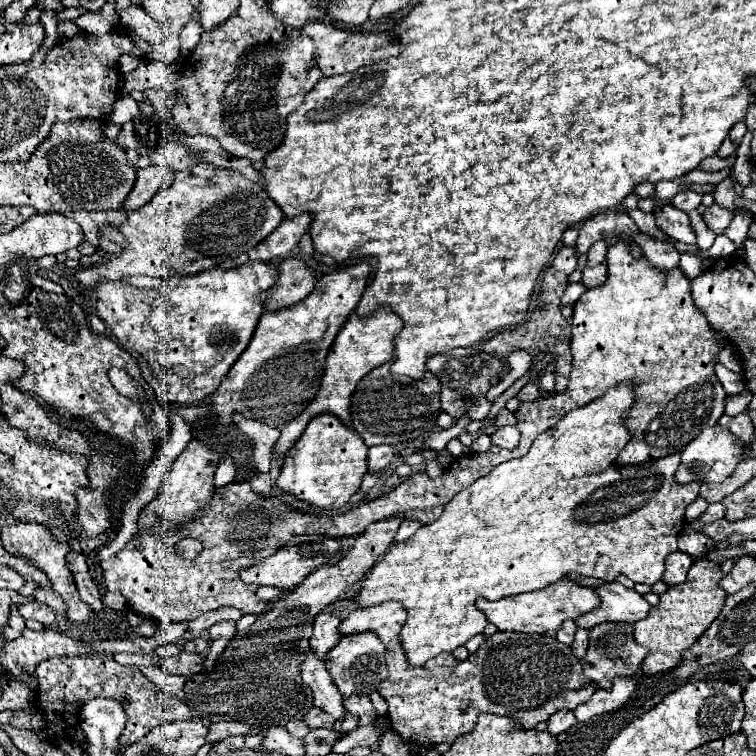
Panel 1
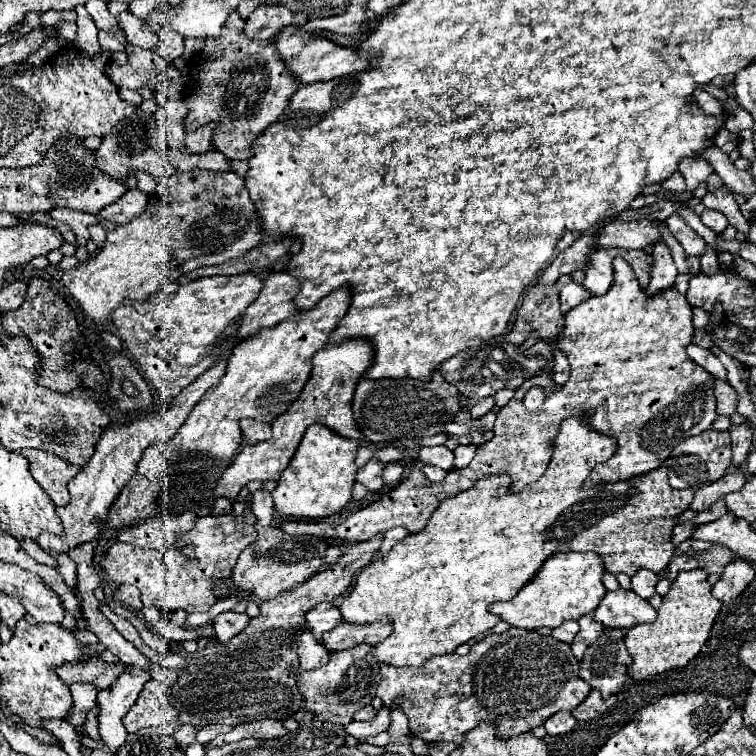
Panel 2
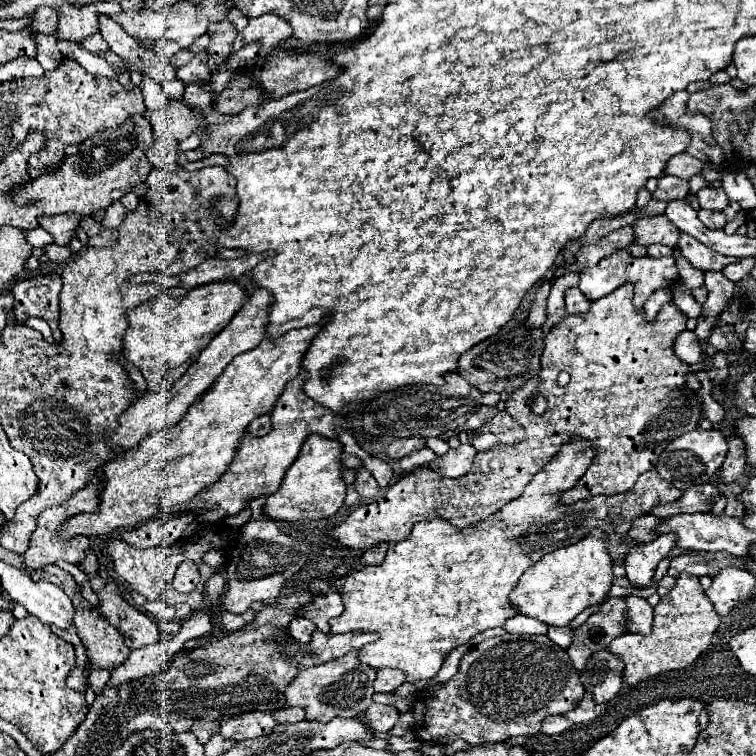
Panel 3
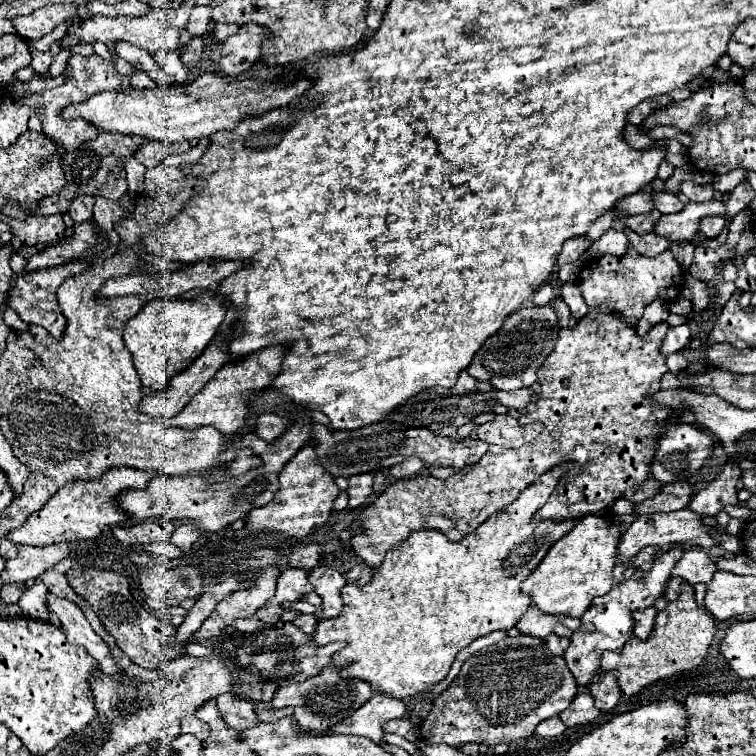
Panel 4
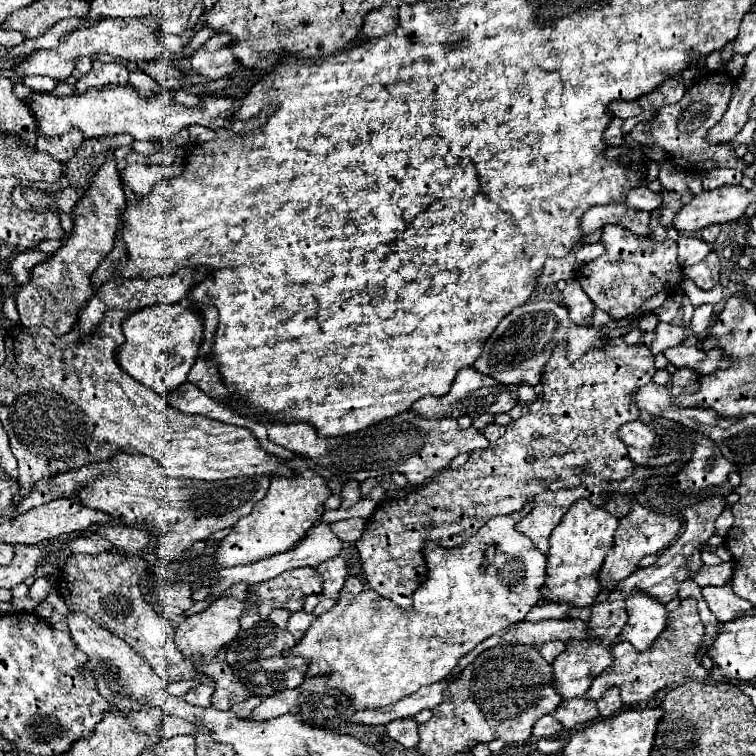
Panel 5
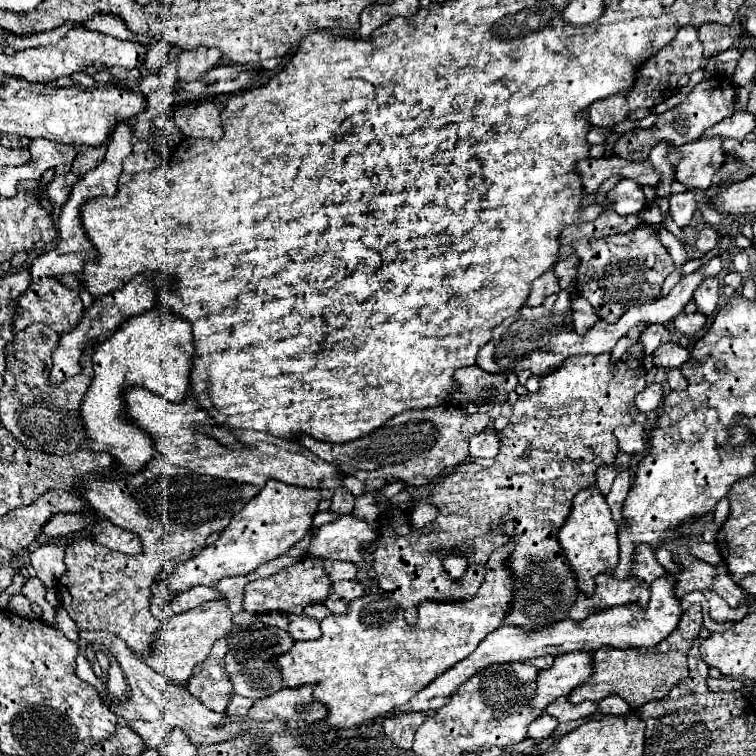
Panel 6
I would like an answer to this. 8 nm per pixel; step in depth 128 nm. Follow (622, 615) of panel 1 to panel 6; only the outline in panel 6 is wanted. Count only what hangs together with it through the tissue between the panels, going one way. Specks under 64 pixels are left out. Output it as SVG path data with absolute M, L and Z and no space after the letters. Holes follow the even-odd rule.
M666 574L650 584L650 600L644 610L640 610L640 602L624 604L624 606L614 606L608 610L602 610L598 614L588 616L580 624L576 624L572 618L564 618L556 624L550 624L548 628L540 628L540 632L524 632L522 628L512 628L502 624L496 628L496 632L488 634L480 646L460 664L452 666L448 672L444 672L440 678L432 680L426 688L422 688L400 712L426 712L426 710L438 710L442 708L452 692L464 684L474 672L480 668L486 668L490 664L500 664L500 662L516 662L516 660L530 660L536 656L544 654L562 654L562 652L574 652L574 650L590 650L596 652L602 646L612 646L612 648L652 648L660 640L664 640L680 622L682 608L678 598L674 596L674 576Z

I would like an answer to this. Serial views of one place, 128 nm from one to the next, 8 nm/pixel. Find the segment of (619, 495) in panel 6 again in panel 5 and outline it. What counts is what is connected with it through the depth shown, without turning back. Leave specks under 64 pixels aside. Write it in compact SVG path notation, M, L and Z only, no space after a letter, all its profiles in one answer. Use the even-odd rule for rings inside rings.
M632 500L632 512L624 518L620 518L620 526L614 534L614 546L608 552L602 572L600 572L600 584L618 584L620 580L628 578L632 572L636 572L638 562L648 556L648 554L658 554L666 544L670 544L682 530L682 522L684 518L680 516L660 516L654 514L652 510L644 508L640 502Z

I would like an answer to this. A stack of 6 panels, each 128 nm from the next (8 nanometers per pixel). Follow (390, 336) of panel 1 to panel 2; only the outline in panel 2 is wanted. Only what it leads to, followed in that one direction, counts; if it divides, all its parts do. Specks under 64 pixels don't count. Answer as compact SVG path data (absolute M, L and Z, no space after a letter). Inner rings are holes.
M344 340L344 344L332 344L332 348L322 348L316 352L312 358L314 368L312 368L312 378L308 380L304 392L300 398L288 408L284 416L278 416L272 424L272 438L260 444L246 444L242 452L236 456L236 460L228 466L228 470L220 476L216 488L214 488L214 498L226 496L228 500L236 500L238 492L252 480L278 480L280 472L288 466L292 460L304 430L314 424L326 424L332 428L336 434L344 438L354 438L362 440L360 430L356 428L354 416L352 416L352 392L362 378L362 374L372 366L372 344L368 340Z

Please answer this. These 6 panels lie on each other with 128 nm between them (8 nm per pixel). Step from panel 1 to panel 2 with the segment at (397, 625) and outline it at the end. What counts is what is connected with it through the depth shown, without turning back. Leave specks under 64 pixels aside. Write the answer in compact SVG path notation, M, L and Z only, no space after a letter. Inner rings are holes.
M388 618L374 620L372 624L338 624L334 630L324 634L324 646L330 652L346 650L356 644L368 642L378 644L380 640L386 640L392 634L392 622Z

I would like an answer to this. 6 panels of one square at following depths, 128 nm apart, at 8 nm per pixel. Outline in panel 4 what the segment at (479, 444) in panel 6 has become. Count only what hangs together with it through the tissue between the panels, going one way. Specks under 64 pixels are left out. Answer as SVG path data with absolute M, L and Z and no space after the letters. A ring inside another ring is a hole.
M498 414L494 420L482 424L476 428L474 436L486 444L498 444L498 446L520 446L524 442L534 440L542 432L542 422L530 422L526 428L518 422L512 414Z

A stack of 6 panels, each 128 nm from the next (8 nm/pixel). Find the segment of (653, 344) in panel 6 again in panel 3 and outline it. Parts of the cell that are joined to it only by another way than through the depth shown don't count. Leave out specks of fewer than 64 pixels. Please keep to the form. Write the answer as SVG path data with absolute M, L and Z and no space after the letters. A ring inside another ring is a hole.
M682 332L676 342L674 342L674 352L680 360L684 360L686 364L698 364L706 358L706 352L700 344L700 340L696 338L694 332Z

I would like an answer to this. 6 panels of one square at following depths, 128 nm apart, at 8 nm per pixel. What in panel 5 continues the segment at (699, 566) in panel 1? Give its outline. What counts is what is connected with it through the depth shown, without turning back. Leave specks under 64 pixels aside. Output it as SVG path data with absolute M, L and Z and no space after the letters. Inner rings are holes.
M684 598L680 606L668 614L668 628L664 628L664 632L656 638L656 644L652 644L652 648L644 652L636 652L628 642L618 642L612 648L614 662L600 676L596 676L590 690L586 692L586 698L600 700L604 690L608 690L610 686L618 686L622 688L622 702L640 704L640 702L648 702L648 698L652 698L654 692L658 692L668 684L678 684L686 678L706 678L708 671L696 658L702 636L704 636L704 624L698 616L696 600Z

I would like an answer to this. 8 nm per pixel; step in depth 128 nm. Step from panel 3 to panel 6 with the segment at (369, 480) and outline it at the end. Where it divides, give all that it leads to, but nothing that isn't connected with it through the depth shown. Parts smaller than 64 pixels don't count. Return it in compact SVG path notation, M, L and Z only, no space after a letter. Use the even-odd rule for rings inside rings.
M340 488L340 492L334 492L332 506L330 506L332 512L336 512L336 514L350 514L352 508L354 508L354 496L346 488Z

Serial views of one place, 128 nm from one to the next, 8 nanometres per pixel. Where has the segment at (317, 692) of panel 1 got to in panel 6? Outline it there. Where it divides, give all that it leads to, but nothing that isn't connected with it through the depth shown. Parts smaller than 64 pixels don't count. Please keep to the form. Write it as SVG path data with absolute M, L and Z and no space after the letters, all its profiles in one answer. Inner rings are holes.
M290 614L290 636L294 640L318 640L322 636L318 620L306 616L306 614Z

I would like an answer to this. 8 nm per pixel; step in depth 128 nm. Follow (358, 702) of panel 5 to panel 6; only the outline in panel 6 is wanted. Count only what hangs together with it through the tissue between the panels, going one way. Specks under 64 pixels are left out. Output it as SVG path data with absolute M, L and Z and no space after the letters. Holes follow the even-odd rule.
M514 542L504 544L498 548L490 560L488 560L488 574L482 582L476 596L468 602L450 604L450 602L434 602L434 600L422 600L418 604L418 624L410 626L404 620L402 610L392 608L394 604L386 602L378 594L364 594L362 598L352 600L346 614L340 616L326 616L324 622L324 634L320 640L312 642L296 642L290 652L280 656L278 662L282 666L282 678L288 688L304 684L314 684L314 698L324 702L328 706L328 718L326 722L336 728L352 728L360 726L364 722L376 720L376 718L388 718L402 704L406 704L416 692L420 692L424 686L428 686L436 676L444 674L448 668L452 668L456 662L464 660L468 654L474 652L474 648L492 632L496 630L504 616L510 610L512 604L512 592L514 592L514 576L508 568L508 558L514 550ZM450 554L444 558L444 568L448 574L452 574L452 578L460 578L468 568L468 560L464 554Z

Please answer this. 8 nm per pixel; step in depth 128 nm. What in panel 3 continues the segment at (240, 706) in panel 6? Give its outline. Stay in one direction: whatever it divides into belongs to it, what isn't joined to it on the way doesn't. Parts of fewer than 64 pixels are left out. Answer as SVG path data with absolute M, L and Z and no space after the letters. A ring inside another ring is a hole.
M286 708L286 710L276 712L274 716L279 723L288 722L288 724L290 724L290 722L300 722L300 720L304 720L304 714L302 714L302 712L304 712L302 708Z

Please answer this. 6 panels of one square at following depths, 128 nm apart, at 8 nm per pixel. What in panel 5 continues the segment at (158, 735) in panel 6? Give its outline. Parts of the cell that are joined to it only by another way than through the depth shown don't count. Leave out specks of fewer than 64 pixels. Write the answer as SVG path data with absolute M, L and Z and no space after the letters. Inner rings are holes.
M170 716L168 720L162 722L162 738L164 740L168 740L176 734L196 734L196 732L198 732L196 724L188 724L186 720L180 720L176 716Z

